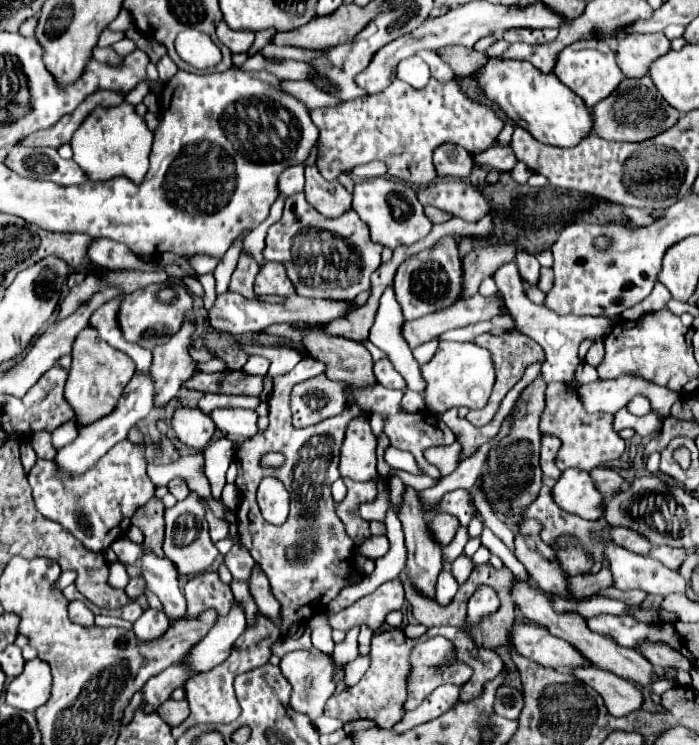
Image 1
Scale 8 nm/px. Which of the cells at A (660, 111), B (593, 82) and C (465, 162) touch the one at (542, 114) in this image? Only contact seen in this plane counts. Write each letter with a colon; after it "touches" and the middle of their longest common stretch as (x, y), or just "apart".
A: touches (591, 120)
B: touches (569, 89)
C: apart

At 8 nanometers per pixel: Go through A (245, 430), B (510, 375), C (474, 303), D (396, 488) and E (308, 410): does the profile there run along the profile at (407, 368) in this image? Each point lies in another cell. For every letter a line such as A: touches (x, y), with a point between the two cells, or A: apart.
A: apart
B: apart
C: touches (404, 337)
D: apart
E: apart

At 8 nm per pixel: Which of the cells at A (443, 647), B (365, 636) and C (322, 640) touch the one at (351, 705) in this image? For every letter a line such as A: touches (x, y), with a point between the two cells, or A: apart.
A: touches (407, 675)
B: touches (370, 643)
C: apart

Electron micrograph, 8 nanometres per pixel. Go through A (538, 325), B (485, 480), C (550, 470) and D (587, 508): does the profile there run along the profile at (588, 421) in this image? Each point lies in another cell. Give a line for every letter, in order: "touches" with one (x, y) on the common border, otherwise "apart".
A: touches (558, 381)
B: touches (541, 410)
C: touches (557, 451)
D: touches (576, 468)

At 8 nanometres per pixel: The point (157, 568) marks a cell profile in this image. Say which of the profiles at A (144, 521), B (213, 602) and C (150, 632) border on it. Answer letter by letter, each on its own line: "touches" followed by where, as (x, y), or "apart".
A: touches (153, 553)
B: touches (187, 604)
C: touches (165, 616)

